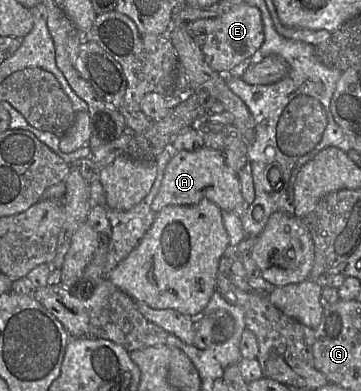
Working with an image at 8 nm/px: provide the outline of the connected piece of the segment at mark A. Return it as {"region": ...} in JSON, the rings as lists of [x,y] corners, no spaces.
{"region":[[[205,146],[195,151],[173,152],[159,192],[153,200],[152,210],[158,213],[170,205],[196,205],[204,198],[216,204],[222,211],[235,212],[240,218],[243,215],[245,200],[239,179],[225,163],[220,152]]]}

